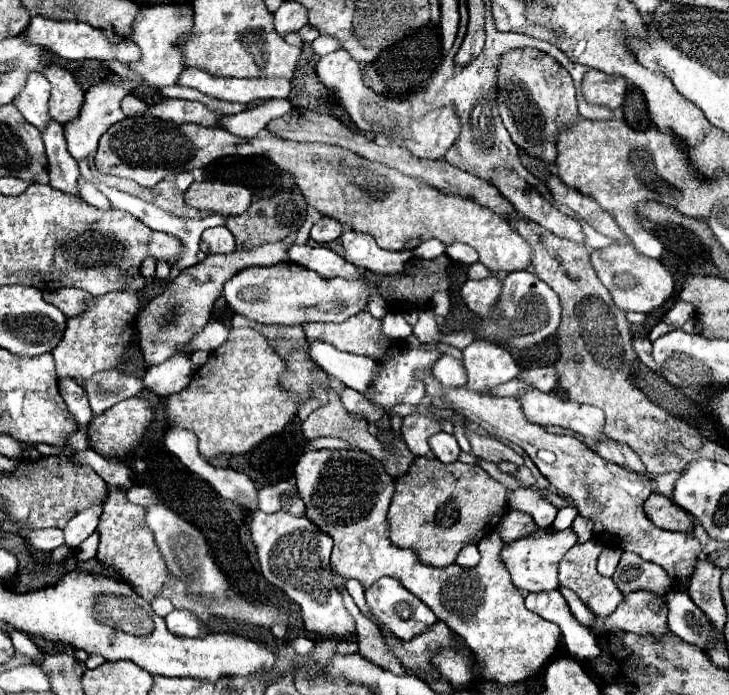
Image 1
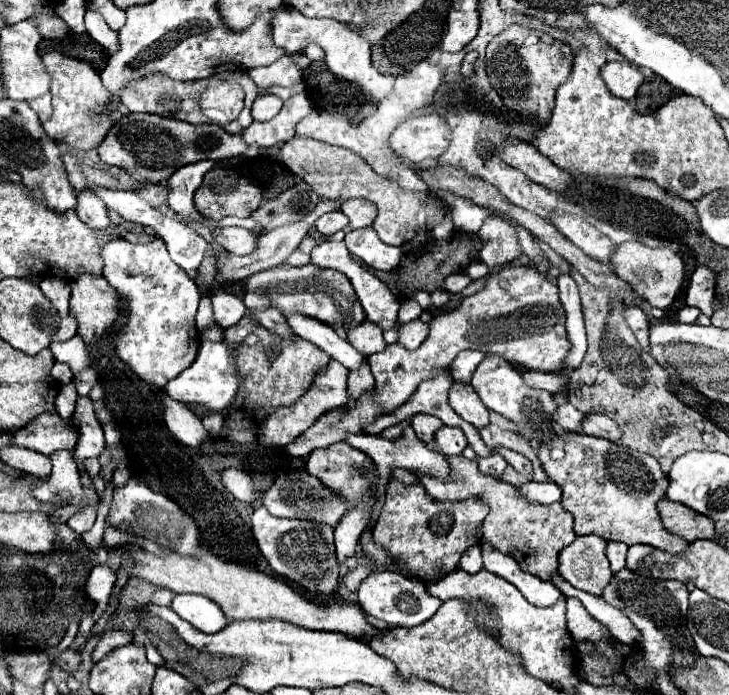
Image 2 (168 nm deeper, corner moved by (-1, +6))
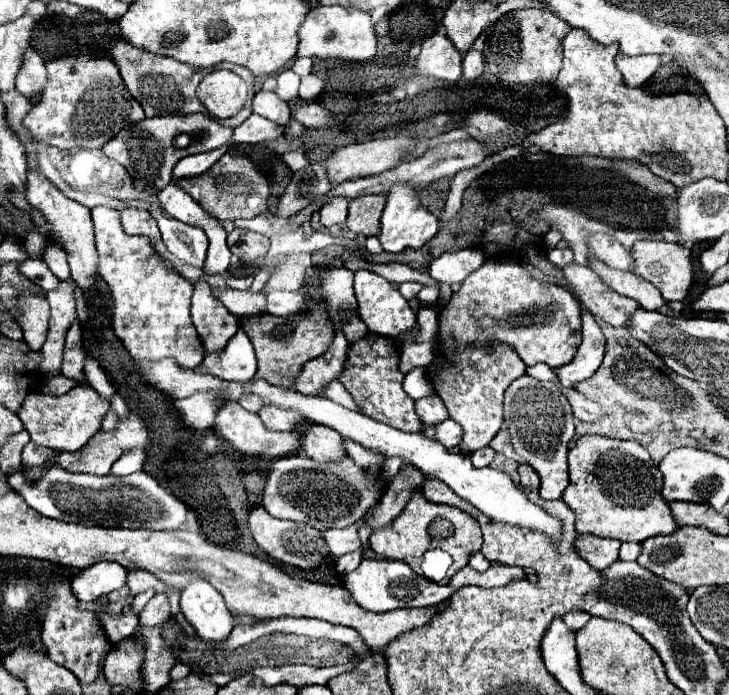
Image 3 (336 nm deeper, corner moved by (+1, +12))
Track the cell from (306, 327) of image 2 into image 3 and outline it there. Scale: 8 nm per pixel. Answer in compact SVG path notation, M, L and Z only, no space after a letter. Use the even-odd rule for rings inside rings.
M271 292L267 294L267 310L273 316L295 316L307 312L307 298L303 292Z

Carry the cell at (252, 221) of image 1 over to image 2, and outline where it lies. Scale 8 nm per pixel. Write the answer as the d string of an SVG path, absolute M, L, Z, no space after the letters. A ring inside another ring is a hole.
M299 180L293 188L281 192L275 200L269 200L259 206L259 210L253 214L253 218L257 220L255 232L261 234L277 226L297 222L305 218L309 212L313 212L317 202L319 196L311 190L311 186Z

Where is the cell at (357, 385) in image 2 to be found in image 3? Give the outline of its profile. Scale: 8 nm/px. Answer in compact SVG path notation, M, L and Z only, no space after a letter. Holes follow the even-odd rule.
M379 336L375 340L375 344L361 338L361 340L357 340L355 344L349 346L347 366L345 366L345 372L339 376L339 380L347 388L347 392L353 396L359 410L363 414L367 414L369 418L379 420L379 422L383 422L387 426L405 430L405 432L419 432L421 422L419 422L419 418L415 414L413 400L405 394L405 390L401 386L405 376L397 368L399 354L401 354L401 346L393 338Z

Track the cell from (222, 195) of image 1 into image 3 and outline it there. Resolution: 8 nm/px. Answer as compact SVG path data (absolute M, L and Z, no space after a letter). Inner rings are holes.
M223 154L205 174L183 178L181 188L185 188L187 194L191 194L211 216L219 218L221 222L235 218L253 218L267 210L269 184L265 176L261 176L247 158L235 154Z

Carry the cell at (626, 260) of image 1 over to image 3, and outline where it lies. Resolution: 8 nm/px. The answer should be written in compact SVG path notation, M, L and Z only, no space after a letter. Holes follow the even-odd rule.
M639 240L631 248L633 256L633 274L641 276L643 280L651 282L659 288L661 296L667 302L683 300L689 292L689 286L693 282L693 266L691 266L691 252L683 248L681 244L669 244L669 242L651 242L651 240Z

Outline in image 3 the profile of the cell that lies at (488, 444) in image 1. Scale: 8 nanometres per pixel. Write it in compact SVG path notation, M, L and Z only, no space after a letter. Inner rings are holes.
M519 464L519 476L521 476L521 484L523 486L539 488L539 476L529 464Z

